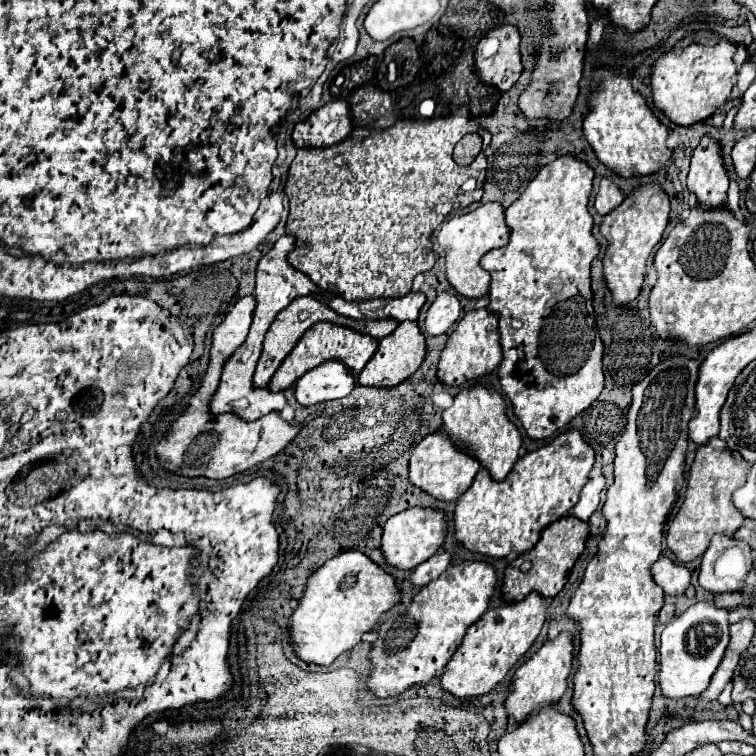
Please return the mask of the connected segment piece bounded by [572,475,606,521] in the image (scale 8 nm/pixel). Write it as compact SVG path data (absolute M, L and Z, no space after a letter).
M596 475L592 477L584 487L582 487L582 493L580 493L580 501L574 505L572 509L572 515L578 517L580 521L588 521L590 515L598 509L600 505L600 491L604 489L604 483L606 479L602 475Z

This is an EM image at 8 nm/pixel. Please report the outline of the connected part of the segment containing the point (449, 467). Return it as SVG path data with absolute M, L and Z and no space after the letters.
M444 431L432 433L416 445L412 457L410 457L410 483L422 491L426 491L430 497L436 497L438 501L456 501L474 481L474 475L478 473L480 463L462 453L460 449L454 447L454 443L448 439Z

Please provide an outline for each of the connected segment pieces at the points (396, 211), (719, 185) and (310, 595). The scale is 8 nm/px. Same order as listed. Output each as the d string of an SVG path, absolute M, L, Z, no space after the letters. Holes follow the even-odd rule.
M466 107L438 119L404 119L390 129L376 131L356 127L352 137L328 149L298 149L290 165L284 193L290 199L290 215L286 233L294 235L296 245L288 253L288 263L310 277L322 291L338 293L346 301L368 301L378 297L400 297L410 293L418 273L432 269L436 255L432 253L432 231L452 211L464 209L482 197L486 177L486 159L478 155L468 167L460 167L452 159L452 149L466 133L478 133L484 145L490 143L490 133L468 115ZM474 177L476 191L462 193L460 185Z
M704 137L692 155L688 189L704 209L718 209L726 203L728 175L722 163L720 145L710 137Z
M346 551L328 559L308 577L304 595L290 617L290 643L296 657L306 663L332 665L340 653L356 647L362 635L372 631L382 613L398 603L400 591L394 579L362 551Z

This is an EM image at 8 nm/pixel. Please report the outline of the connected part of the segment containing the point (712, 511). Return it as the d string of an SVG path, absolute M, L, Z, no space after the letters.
M712 437L708 445L698 447L694 463L690 467L688 485L684 491L684 503L680 505L676 517L668 523L666 531L666 545L678 557L678 561L688 563L700 557L714 533L720 535L734 535L736 527L744 521L744 517L736 511L732 503L732 493L746 481L746 473L750 463L744 461L740 455L734 455L718 437Z

